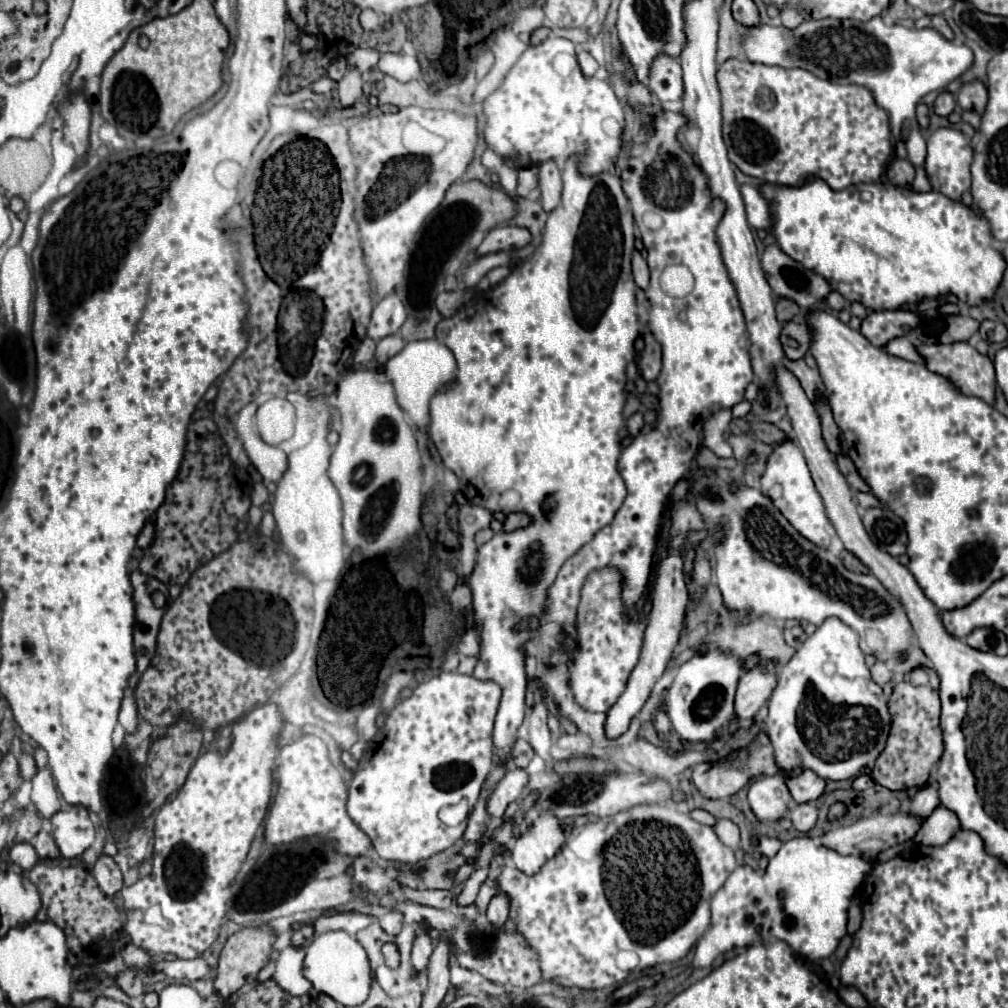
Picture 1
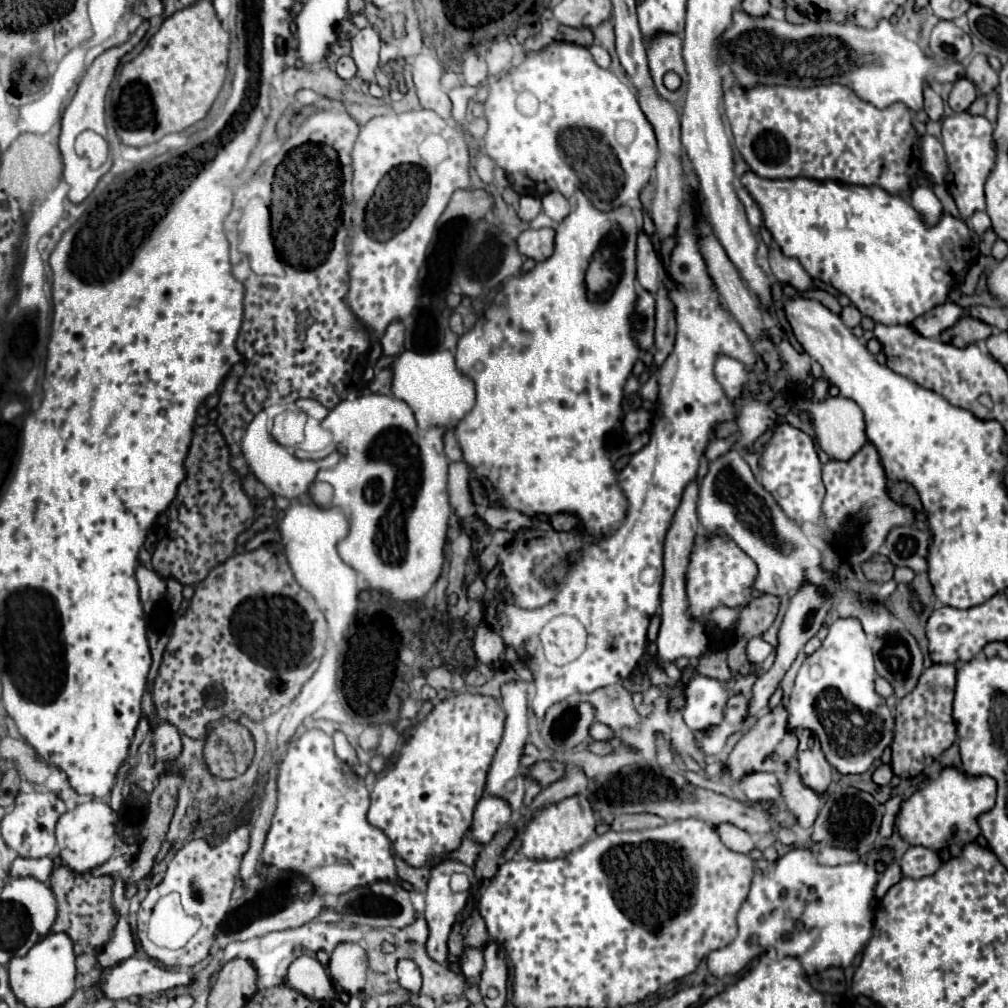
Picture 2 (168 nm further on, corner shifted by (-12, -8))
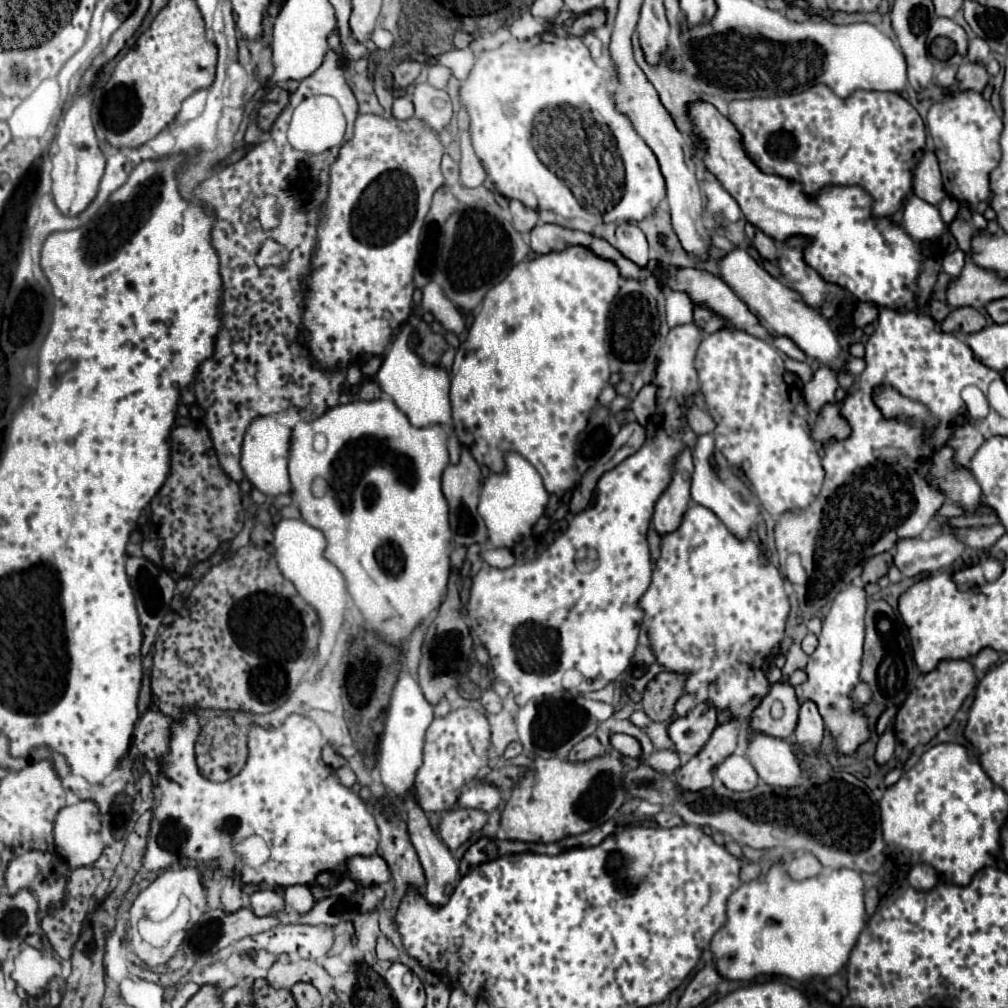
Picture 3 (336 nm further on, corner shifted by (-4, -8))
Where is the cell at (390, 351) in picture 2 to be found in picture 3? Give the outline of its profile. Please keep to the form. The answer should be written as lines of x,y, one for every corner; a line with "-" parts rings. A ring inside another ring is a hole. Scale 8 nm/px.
375,356
375,358
369,358
369,360
367,360
367,362
361,366
361,372
365,374
365,378
373,378
373,374
379,370
381,362
383,362
383,356

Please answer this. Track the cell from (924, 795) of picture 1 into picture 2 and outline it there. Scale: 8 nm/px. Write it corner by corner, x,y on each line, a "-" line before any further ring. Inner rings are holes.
943,768
937,778
927,782
925,788
911,794
901,802
895,818
899,836
909,846
925,846
931,850
949,850
951,856
961,854
961,846
975,842
981,834
979,816
993,808
997,796
997,782
989,776
969,776
959,768

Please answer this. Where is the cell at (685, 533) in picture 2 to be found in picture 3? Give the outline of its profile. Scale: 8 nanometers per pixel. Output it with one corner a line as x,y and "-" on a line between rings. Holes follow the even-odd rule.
685,448
677,462
675,462
675,474
669,484
669,488
661,494
661,498
655,504
653,512
653,528
659,536
671,534
681,526
681,520
689,508
689,488
691,488
691,476
693,476
693,460
691,450

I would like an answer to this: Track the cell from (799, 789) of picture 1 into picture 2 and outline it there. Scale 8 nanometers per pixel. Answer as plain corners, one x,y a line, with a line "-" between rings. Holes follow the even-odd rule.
803,730
799,736
797,762
803,782
815,792
825,792
831,782
831,766
825,760
825,754
821,754
821,744
809,730

